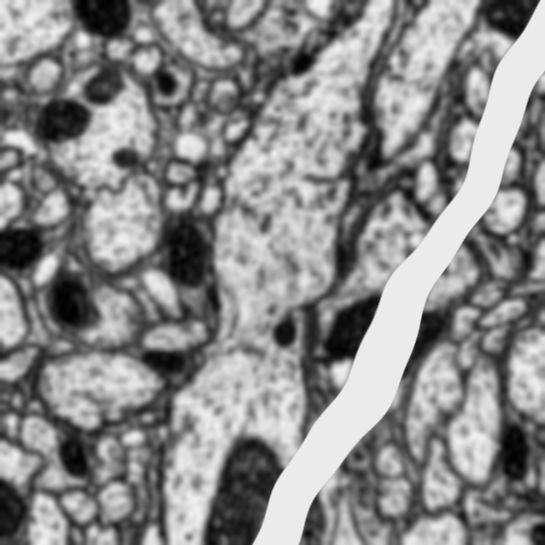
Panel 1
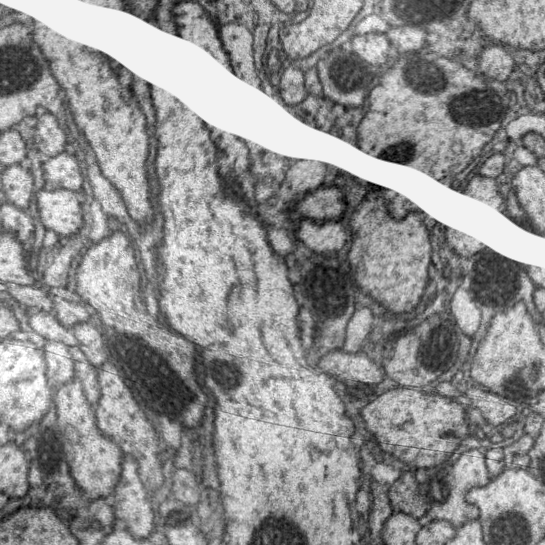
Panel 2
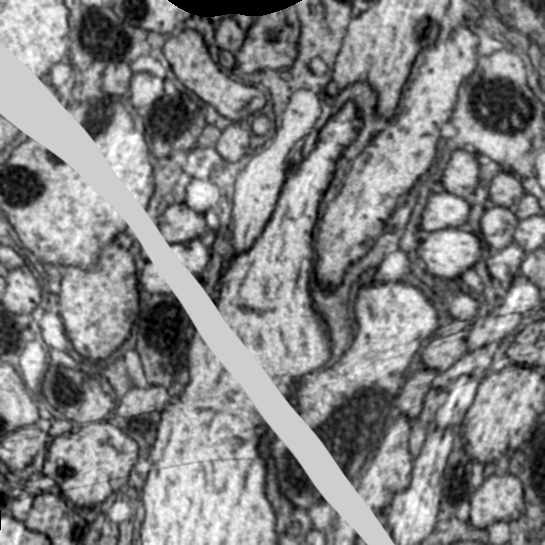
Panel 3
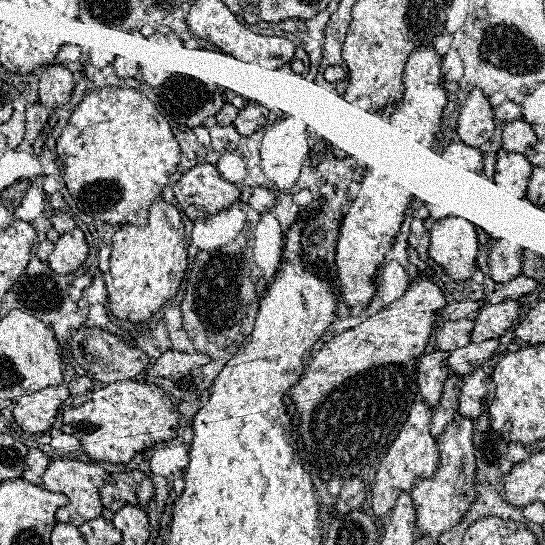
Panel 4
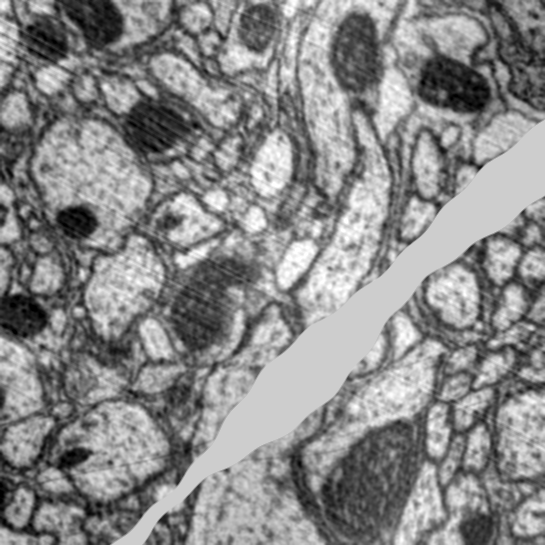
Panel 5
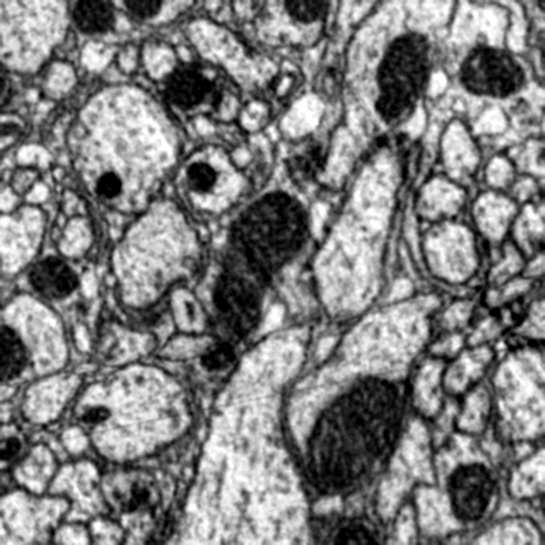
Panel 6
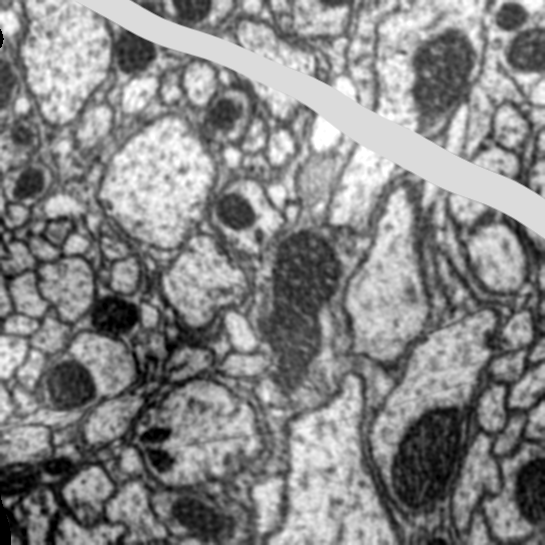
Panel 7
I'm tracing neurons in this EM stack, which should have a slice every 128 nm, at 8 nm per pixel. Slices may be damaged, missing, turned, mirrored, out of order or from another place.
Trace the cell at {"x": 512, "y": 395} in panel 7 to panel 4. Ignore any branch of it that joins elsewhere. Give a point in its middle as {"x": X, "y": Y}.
{"x": 464, "y": 360}

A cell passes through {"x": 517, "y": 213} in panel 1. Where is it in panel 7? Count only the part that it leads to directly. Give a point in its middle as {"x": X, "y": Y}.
{"x": 499, "y": 257}

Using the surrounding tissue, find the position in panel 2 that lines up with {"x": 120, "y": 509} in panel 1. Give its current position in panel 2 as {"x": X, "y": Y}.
{"x": 397, "y": 540}

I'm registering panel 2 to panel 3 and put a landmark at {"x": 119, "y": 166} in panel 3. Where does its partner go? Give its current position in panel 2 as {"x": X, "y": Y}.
{"x": 395, "y": 118}

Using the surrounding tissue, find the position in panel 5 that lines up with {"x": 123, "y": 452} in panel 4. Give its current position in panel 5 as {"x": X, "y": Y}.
{"x": 112, "y": 484}

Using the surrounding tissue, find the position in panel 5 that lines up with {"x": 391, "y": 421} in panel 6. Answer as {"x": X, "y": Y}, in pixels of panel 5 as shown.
{"x": 401, "y": 480}

